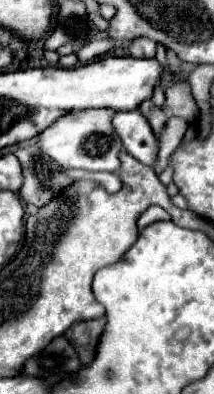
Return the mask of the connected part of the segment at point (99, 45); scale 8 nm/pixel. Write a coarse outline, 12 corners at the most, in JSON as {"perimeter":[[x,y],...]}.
{"perimeter":[[108,36],[96,38],[78,52],[80,62],[114,50]]}

